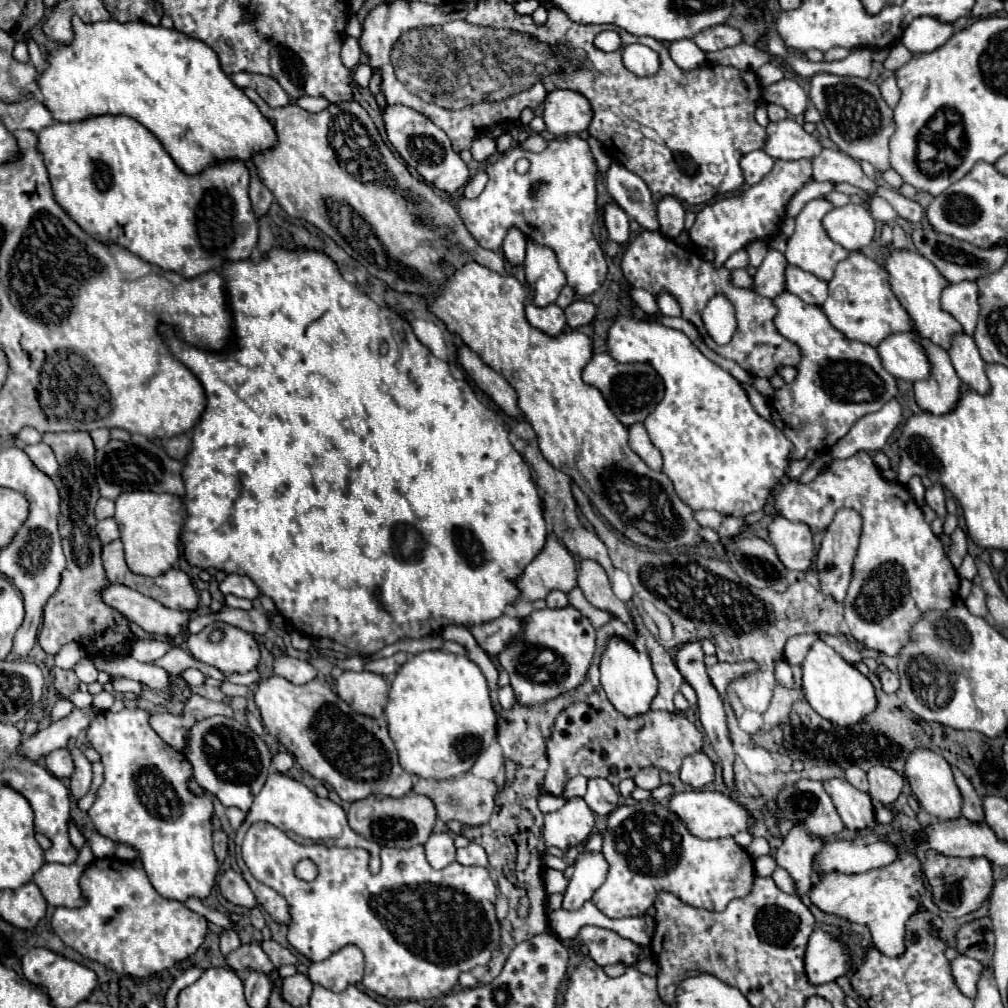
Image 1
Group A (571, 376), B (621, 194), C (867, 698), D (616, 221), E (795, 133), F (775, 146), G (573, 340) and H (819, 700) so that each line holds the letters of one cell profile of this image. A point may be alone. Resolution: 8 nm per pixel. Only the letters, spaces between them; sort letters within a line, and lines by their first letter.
A G
B
C H
D
E F

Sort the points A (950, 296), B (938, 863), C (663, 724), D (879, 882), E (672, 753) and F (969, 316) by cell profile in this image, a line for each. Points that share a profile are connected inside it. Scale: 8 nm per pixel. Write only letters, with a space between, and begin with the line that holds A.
A F
B
C E
D

